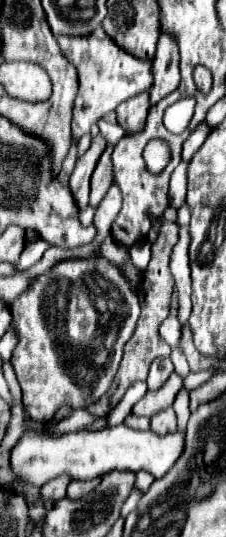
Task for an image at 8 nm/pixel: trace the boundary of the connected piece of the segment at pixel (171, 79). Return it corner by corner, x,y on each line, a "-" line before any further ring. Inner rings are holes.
161,32
159,36
153,68
155,68
155,84
151,86
149,96
151,102
155,104
179,86
179,46
175,38
167,32

